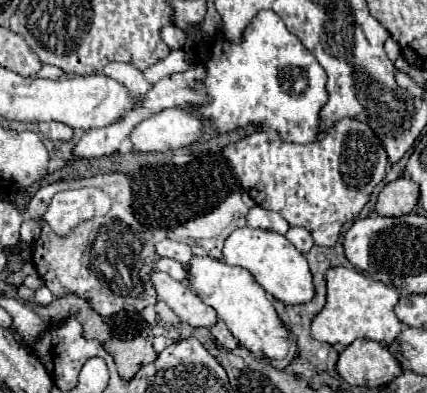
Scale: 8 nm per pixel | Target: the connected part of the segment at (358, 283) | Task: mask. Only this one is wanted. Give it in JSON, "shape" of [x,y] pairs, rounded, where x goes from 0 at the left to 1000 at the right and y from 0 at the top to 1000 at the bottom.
{"shape":[[[803,677],[770,682],[761,692],[761,718],[766,718],[761,779],[728,814],[728,850],[738,865],[813,880],[836,860],[911,875],[934,855],[944,830],[920,794],[934,763],[934,743],[925,733],[911,733],[897,718],[855,702],[850,692],[817,687]]]}

